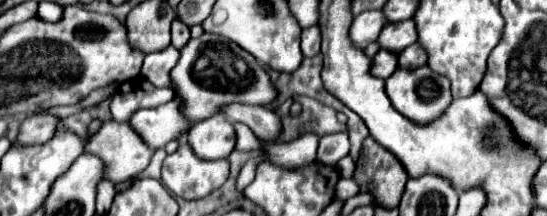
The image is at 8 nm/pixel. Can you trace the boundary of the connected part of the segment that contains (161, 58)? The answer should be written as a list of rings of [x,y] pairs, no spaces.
[[[172,46],[162,50],[162,52],[152,52],[144,58],[142,76],[146,80],[150,80],[152,84],[156,84],[156,86],[166,86],[166,88],[170,86],[172,90],[176,90],[172,80],[170,80],[170,70],[174,68],[178,58],[180,58],[180,52]]]

